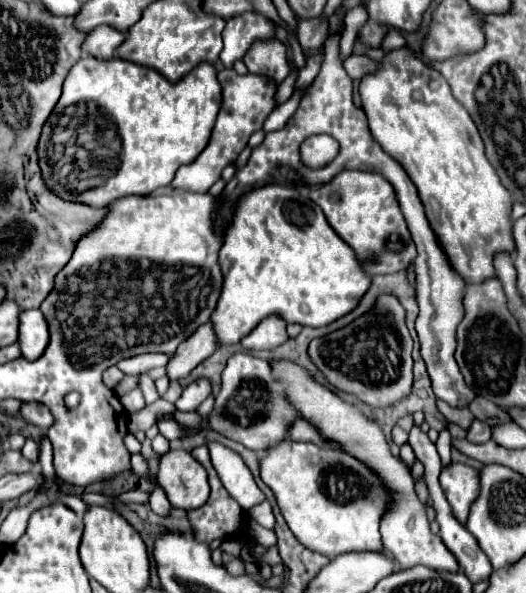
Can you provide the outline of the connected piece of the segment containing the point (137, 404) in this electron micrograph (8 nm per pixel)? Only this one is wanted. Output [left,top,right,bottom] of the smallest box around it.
[119,387,146,414]

